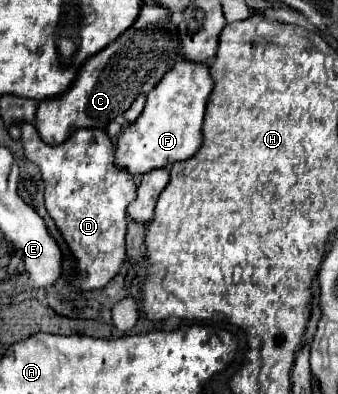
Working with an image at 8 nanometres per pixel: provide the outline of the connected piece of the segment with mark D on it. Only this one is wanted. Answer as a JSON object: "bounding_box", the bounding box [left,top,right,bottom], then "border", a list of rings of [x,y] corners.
{"bounding_box":[20,122,136,290],"border":[[[22,122],[20,130],[26,158],[42,172],[46,210],[78,260],[78,270],[88,274],[78,276],[74,284],[80,290],[104,288],[126,260],[126,206],[136,198],[134,176],[126,174],[120,166],[114,166],[114,144],[100,128],[76,130],[58,146],[42,142],[36,126],[30,122]]]}

